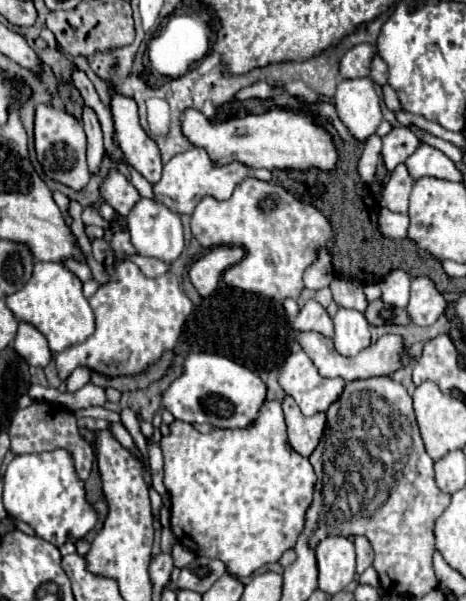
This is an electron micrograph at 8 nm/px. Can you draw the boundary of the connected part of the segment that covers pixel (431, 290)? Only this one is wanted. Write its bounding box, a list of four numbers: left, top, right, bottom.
[407,276,447,326]

